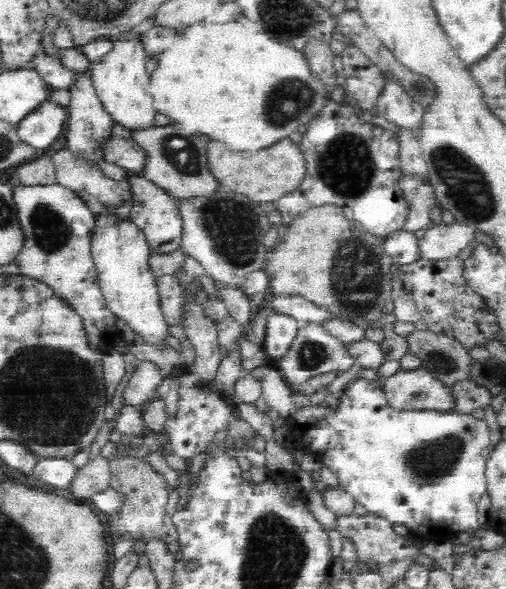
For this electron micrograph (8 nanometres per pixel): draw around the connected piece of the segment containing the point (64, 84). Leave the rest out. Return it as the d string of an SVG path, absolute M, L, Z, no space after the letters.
M39 53L32 60L31 67L35 69L42 80L54 90L71 90L76 85L76 80L83 73L75 73L71 68L63 66L59 58L49 54Z

